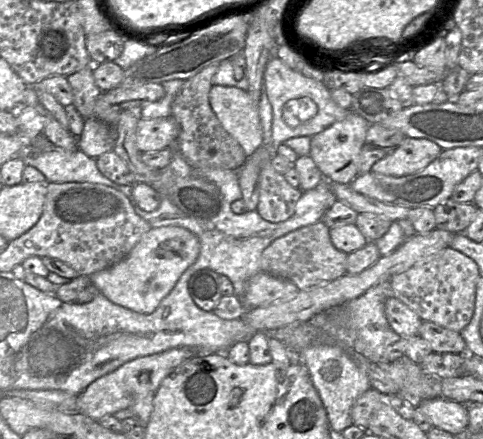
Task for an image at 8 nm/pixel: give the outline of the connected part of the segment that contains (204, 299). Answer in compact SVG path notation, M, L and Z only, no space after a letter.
M205 269L196 272L188 282L188 291L194 303L203 311L213 312L221 295L220 274Z

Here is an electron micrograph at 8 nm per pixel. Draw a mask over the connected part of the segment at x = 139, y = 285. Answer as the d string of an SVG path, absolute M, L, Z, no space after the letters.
M151 228L120 262L91 274L92 284L109 301L139 314L151 314L171 292L181 275L197 260L198 238L185 228Z

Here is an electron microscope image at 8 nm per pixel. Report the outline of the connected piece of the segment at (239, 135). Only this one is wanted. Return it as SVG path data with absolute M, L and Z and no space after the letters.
M213 85L209 103L223 128L239 143L247 157L263 145L257 97L237 87Z

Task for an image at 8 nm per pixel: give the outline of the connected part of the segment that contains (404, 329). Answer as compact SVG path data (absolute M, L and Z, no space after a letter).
M390 297L384 304L386 319L399 337L418 335L422 320L400 300Z

